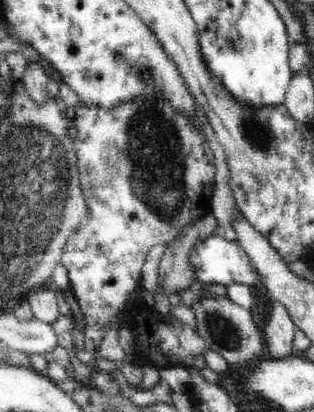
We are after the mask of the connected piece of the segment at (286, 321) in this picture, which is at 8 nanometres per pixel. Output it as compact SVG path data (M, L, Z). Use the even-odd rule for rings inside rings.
M266 292L266 297L270 300L268 304L269 318L265 324L264 333L266 339L266 346L268 347L267 356L273 359L283 359L286 357L292 357L294 355L294 339L295 331L297 330L289 311L278 302L275 302L268 296Z

